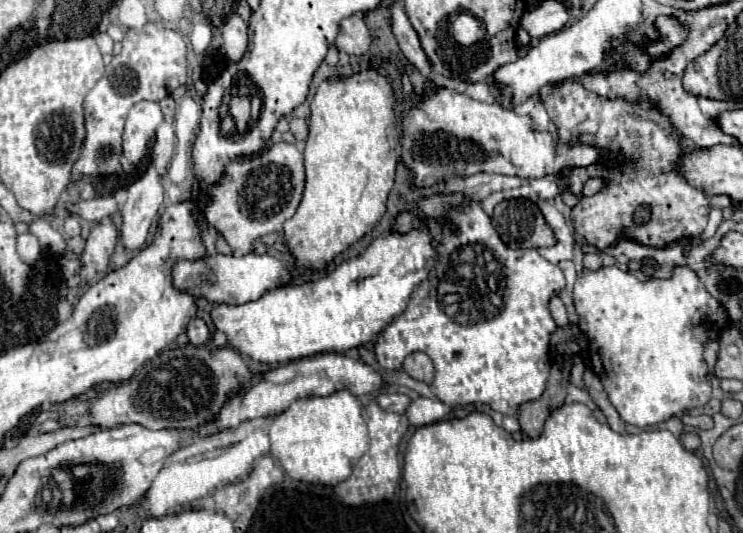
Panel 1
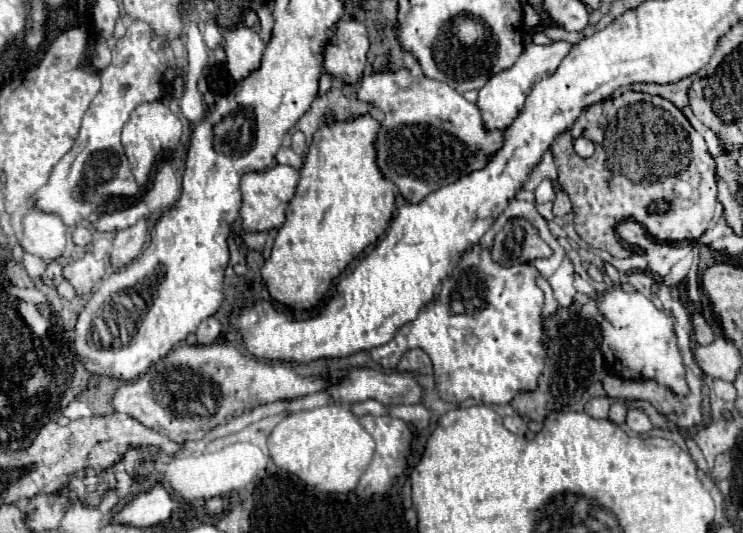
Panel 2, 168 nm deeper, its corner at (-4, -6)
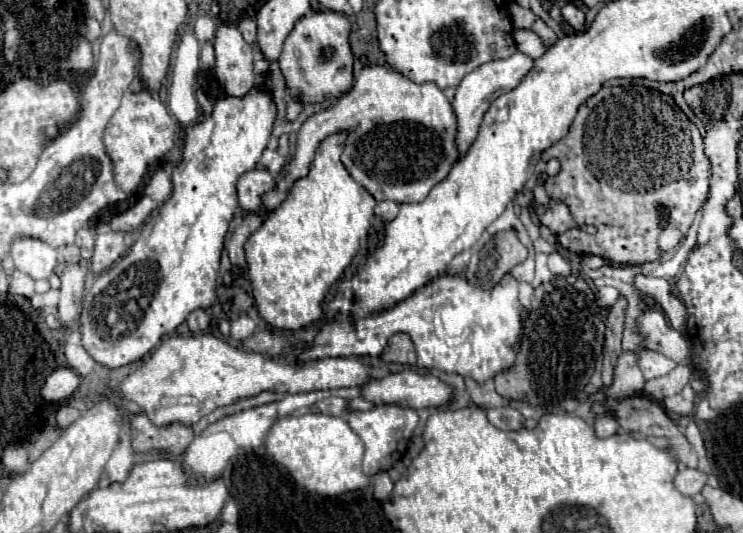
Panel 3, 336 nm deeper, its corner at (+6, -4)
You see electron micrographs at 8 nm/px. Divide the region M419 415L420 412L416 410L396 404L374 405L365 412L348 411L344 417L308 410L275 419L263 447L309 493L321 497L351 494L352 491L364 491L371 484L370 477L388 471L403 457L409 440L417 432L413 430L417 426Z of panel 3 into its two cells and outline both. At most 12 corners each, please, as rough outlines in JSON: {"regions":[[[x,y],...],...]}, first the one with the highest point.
{"regions":[[[396,404],[348,411],[364,442],[363,475],[388,471],[420,412]],[[345,416],[277,418],[263,447],[309,493],[371,484]]]}

